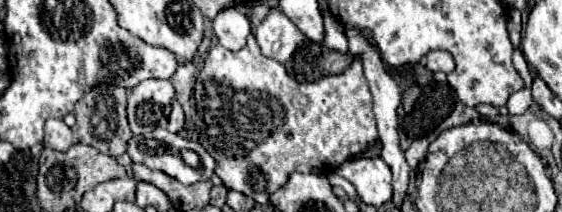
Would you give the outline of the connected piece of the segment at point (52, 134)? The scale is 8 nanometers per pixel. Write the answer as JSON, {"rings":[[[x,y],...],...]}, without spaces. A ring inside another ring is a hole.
{"rings":[[[47,119],[45,121],[45,147],[51,147],[55,151],[67,151],[73,145],[73,133],[63,123],[63,119]]]}

